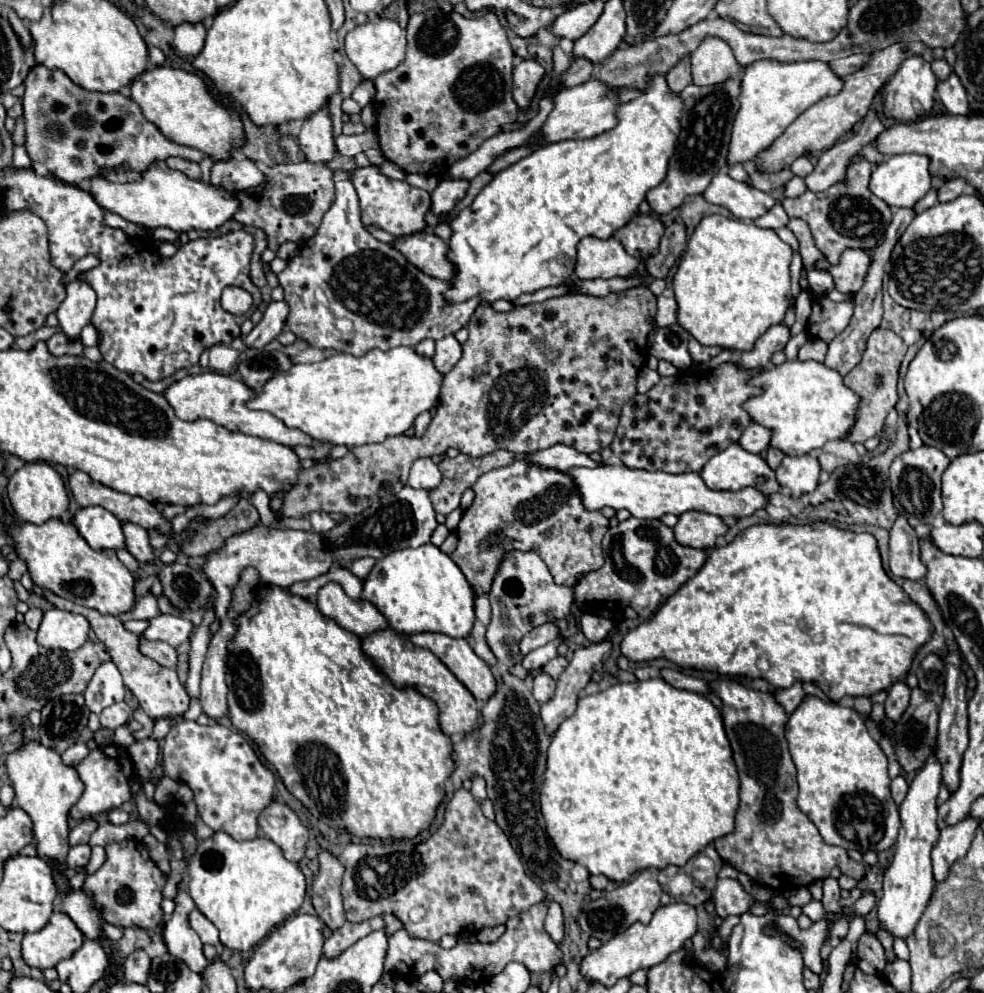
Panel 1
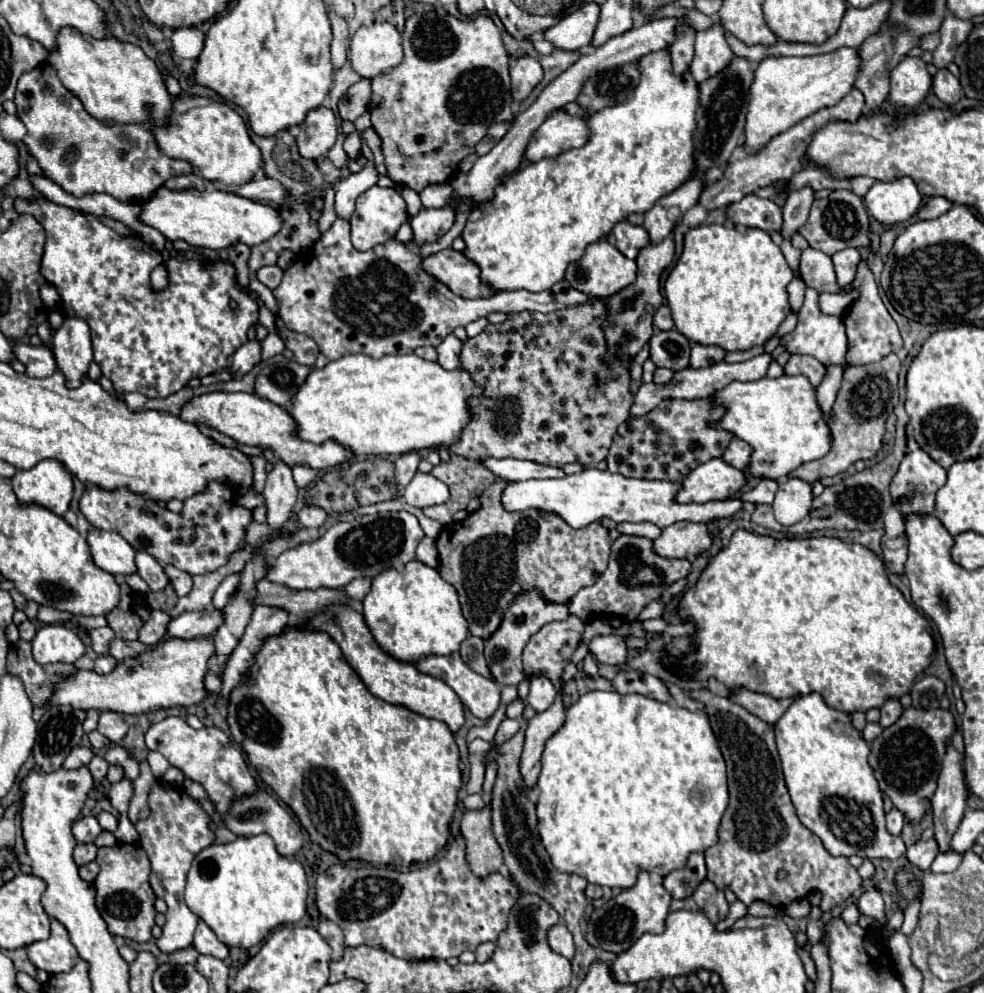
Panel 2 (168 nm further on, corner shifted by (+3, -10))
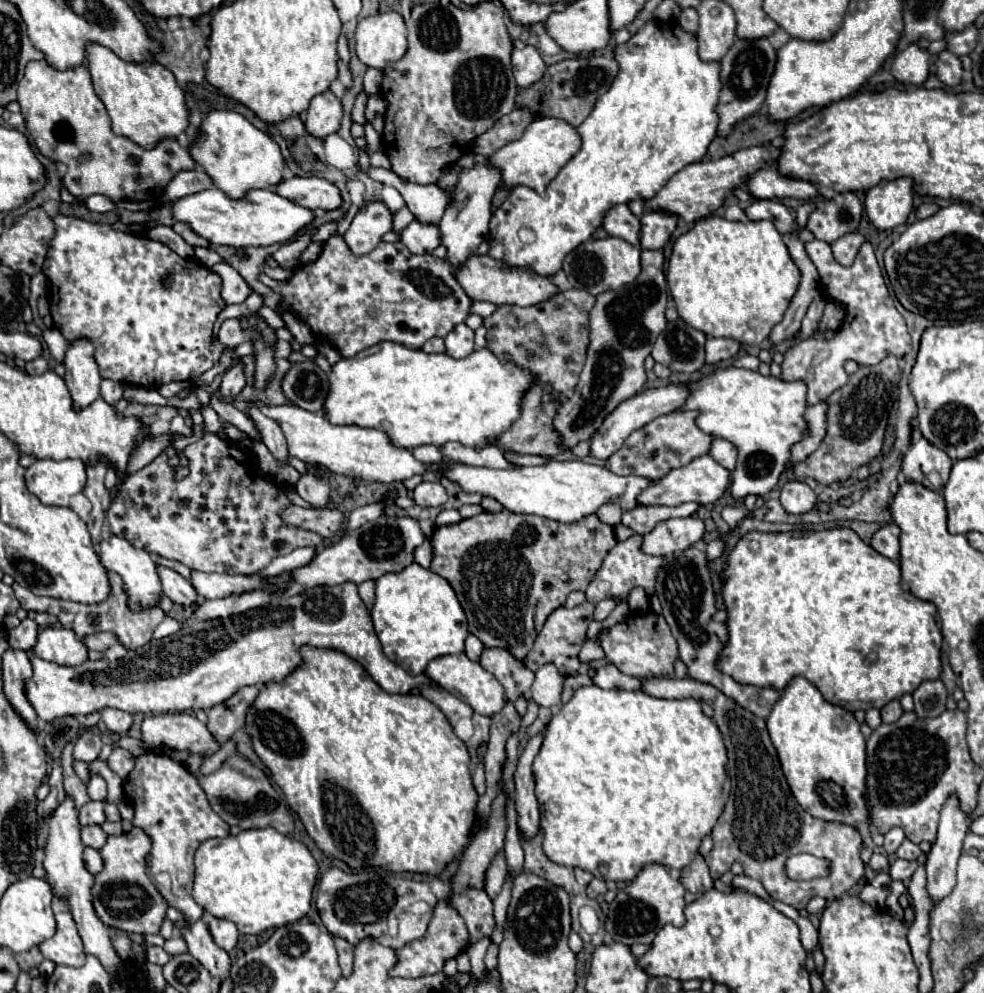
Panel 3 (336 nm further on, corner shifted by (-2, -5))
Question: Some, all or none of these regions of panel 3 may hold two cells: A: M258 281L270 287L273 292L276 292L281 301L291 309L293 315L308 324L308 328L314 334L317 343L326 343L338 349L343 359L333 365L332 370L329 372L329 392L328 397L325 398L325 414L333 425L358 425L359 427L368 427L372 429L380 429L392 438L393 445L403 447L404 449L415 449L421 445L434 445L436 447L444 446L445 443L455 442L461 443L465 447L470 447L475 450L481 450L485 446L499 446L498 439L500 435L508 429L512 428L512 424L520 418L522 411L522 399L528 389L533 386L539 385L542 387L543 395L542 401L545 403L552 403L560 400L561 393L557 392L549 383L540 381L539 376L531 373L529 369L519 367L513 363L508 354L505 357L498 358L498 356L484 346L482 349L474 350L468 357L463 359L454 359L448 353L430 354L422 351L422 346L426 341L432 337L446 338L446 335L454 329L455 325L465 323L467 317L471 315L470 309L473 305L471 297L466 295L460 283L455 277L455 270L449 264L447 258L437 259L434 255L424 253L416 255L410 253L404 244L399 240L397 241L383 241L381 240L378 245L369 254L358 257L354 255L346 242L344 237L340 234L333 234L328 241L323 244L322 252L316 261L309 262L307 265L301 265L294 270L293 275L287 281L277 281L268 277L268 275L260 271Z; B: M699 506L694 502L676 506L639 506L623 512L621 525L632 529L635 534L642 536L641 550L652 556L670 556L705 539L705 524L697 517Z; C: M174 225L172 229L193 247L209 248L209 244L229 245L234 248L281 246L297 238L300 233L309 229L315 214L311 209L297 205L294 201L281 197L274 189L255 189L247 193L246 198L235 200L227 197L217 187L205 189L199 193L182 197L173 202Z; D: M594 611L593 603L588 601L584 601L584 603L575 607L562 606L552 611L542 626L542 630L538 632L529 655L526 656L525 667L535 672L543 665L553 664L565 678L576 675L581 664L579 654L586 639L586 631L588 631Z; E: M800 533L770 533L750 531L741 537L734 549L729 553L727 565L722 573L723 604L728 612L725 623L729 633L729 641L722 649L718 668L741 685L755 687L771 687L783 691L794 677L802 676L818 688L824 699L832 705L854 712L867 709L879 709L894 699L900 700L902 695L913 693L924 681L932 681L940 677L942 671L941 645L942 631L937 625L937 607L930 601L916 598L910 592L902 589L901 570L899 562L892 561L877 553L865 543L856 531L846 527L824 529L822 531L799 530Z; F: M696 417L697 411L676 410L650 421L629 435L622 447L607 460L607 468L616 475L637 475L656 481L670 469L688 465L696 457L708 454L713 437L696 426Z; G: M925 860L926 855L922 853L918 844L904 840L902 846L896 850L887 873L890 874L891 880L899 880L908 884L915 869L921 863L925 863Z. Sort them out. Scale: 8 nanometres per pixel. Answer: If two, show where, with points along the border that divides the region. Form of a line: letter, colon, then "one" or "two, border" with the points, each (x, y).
A: two, border (421, 349), (409, 348), (397, 342), (381, 341), (361, 349), (354, 356), (343, 358)
B: two, border (695, 514), (660, 520), (650, 530), (640, 535)
C: two, border (175, 221), (184, 221), (209, 243)
D: one
E: one
F: one
G: two, border (923, 854), (916, 860), (894, 858)

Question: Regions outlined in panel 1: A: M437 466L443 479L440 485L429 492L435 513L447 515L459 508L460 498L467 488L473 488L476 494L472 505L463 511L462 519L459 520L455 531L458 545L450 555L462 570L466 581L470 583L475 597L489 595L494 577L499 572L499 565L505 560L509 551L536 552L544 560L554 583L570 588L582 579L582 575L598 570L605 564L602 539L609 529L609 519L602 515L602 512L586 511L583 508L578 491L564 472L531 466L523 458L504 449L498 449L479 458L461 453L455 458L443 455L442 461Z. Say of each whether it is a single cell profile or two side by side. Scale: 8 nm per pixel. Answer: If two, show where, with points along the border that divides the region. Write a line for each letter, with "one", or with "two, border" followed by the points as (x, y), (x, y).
A: two, border (517, 457), (504, 466), (486, 471), (473, 484), (473, 487)

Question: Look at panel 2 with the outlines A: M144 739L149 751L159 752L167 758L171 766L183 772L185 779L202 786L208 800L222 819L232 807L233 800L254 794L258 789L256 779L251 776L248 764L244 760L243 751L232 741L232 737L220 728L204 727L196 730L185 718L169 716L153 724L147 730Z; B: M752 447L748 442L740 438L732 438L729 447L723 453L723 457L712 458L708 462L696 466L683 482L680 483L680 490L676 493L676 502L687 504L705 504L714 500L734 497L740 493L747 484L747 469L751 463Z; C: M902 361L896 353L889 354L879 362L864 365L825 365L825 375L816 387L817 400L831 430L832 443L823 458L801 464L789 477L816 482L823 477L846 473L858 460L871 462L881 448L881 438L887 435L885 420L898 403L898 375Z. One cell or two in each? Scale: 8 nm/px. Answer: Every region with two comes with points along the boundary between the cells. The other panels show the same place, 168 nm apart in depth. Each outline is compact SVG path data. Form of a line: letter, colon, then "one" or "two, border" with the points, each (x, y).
A: one
B: two, border (722, 457), (728, 463), (746, 471)
C: two, border (848, 364), (838, 392), (827, 419)

